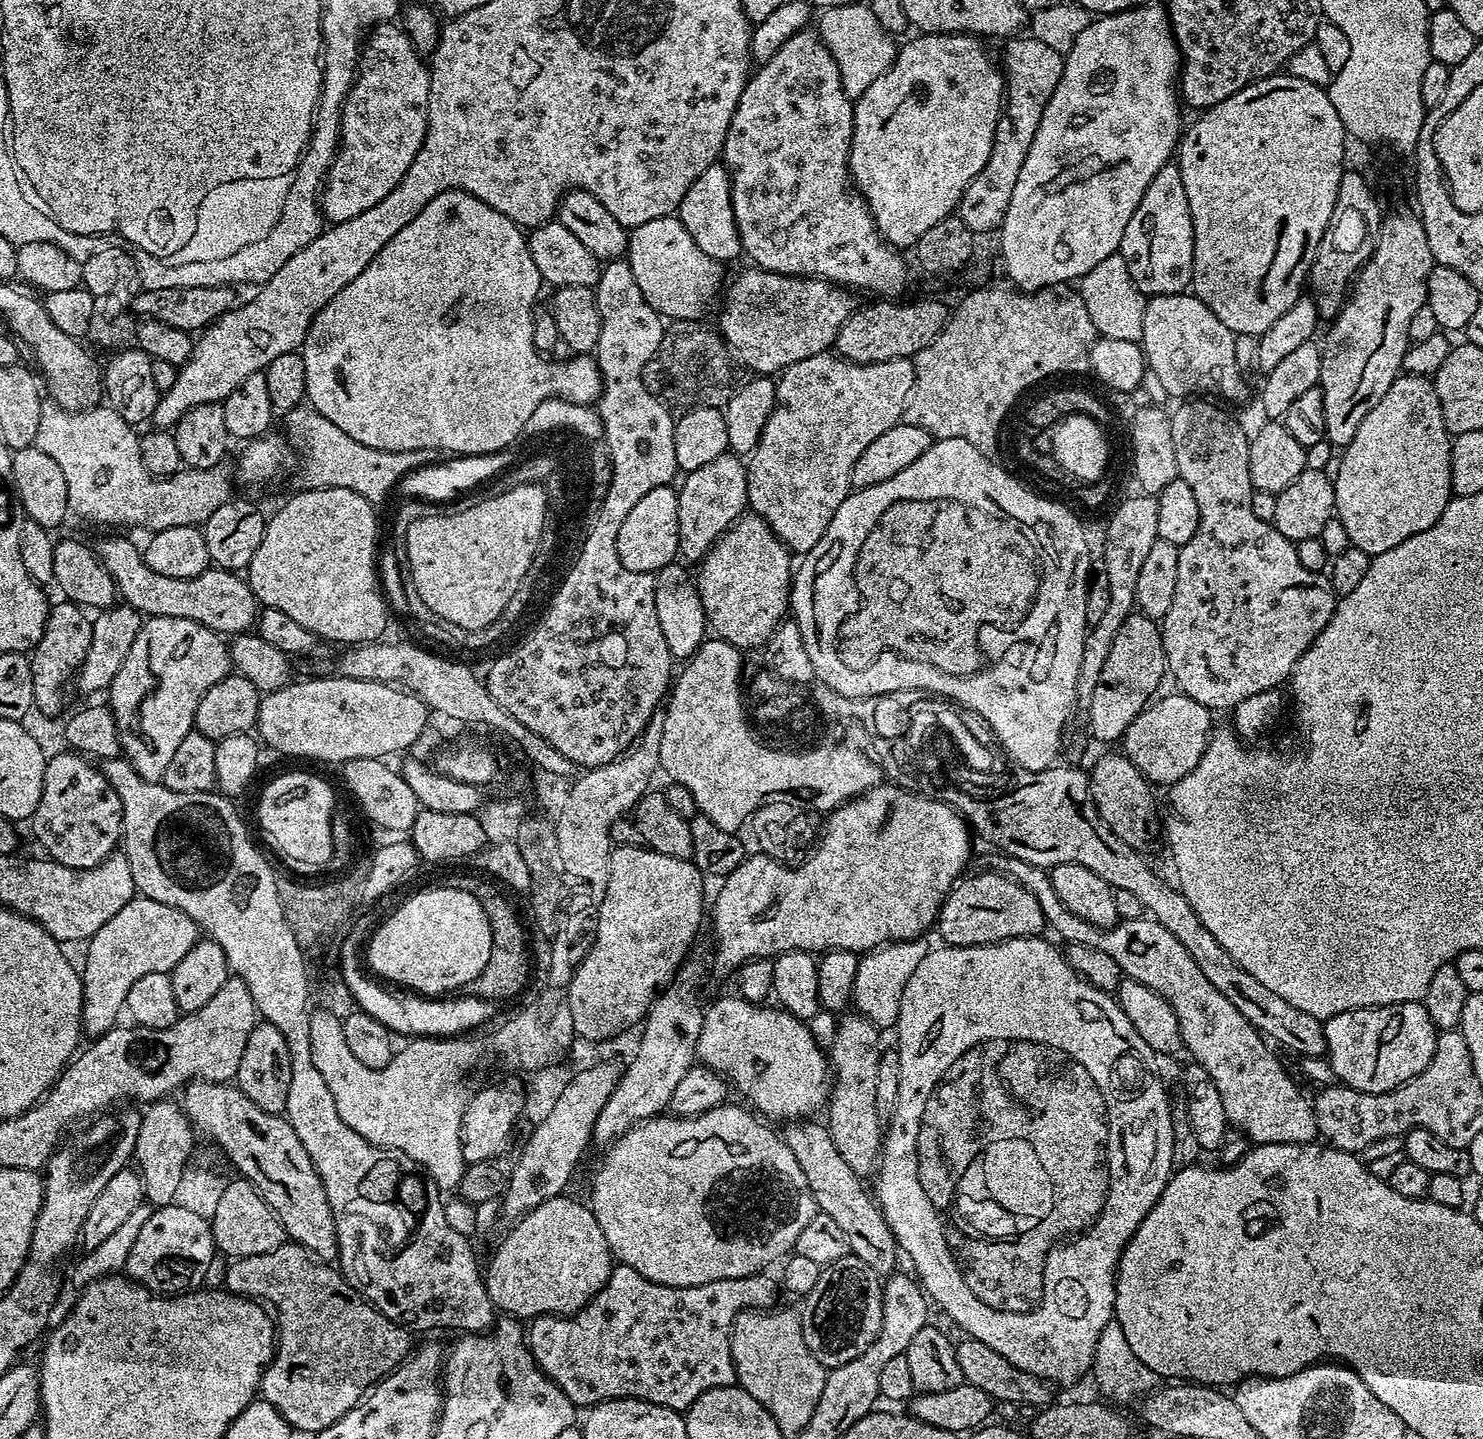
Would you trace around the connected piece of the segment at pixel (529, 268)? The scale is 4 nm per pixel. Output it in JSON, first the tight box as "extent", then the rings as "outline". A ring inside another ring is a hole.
{"extent":[302,188,600,456],"outline":[[[455,188],[455,189],[454,189],[454,190],[450,190],[450,191],[449,191],[449,192],[443,192],[443,193],[442,193],[442,194],[438,194],[438,195],[437,195],[437,196],[435,196],[435,197],[434,197],[434,198],[430,198],[430,202],[426,202],[426,206],[422,206],[422,210],[421,210],[421,211],[420,211],[420,213],[419,213],[419,214],[418,214],[418,215],[416,215],[416,217],[414,217],[414,218],[413,218],[413,220],[411,220],[411,221],[410,221],[410,222],[406,222],[406,226],[402,226],[402,230],[398,230],[398,234],[394,234],[394,238],[390,238],[390,242],[386,242],[386,246],[382,246],[382,250],[378,250],[378,254],[377,254],[377,255],[376,255],[376,257],[375,257],[375,258],[373,258],[373,260],[372,260],[372,261],[371,261],[371,262],[370,262],[370,266],[366,266],[366,270],[362,270],[362,274],[358,274],[358,278],[354,278],[354,282],[350,282],[350,286],[345,286],[345,288],[343,288],[343,290],[338,290],[338,294],[334,294],[334,298],[330,298],[330,302],[326,302],[326,306],[325,306],[325,307],[324,307],[324,309],[323,309],[323,310],[321,310],[321,311],[320,311],[320,313],[319,313],[319,314],[318,314],[318,315],[317,315],[317,316],[316,316],[316,317],[315,317],[315,318],[314,318],[314,322],[313,322],[313,323],[312,323],[312,325],[311,325],[311,326],[310,326],[310,330],[309,330],[309,331],[308,331],[308,333],[307,333],[307,334],[306,334],[306,338],[305,338],[305,339],[304,339],[304,346],[303,346],[303,349],[302,349],[302,355],[303,355],[303,358],[304,358],[304,361],[305,361],[305,362],[306,362],[306,390],[307,390],[307,391],[308,391],[308,394],[307,394],[307,397],[306,397],[306,400],[307,400],[307,403],[308,403],[308,404],[309,404],[309,405],[311,405],[311,407],[313,407],[313,408],[315,408],[315,409],[316,409],[316,412],[317,412],[317,413],[318,413],[318,414],[322,414],[322,418],[330,418],[330,422],[334,422],[334,426],[339,426],[339,428],[340,428],[340,429],[342,429],[342,431],[343,431],[343,432],[344,432],[344,433],[345,433],[345,434],[350,434],[350,438],[355,438],[355,439],[356,439],[356,441],[358,441],[358,442],[362,442],[362,446],[374,446],[374,450],[390,450],[390,451],[391,451],[391,452],[393,452],[393,451],[394,451],[394,450],[426,450],[426,449],[427,449],[427,448],[438,448],[438,449],[440,449],[440,451],[441,451],[441,453],[444,453],[444,454],[459,454],[459,455],[461,455],[461,456],[470,456],[470,455],[486,455],[486,454],[488,454],[488,453],[491,453],[491,452],[503,452],[503,450],[505,450],[505,449],[507,449],[507,448],[508,448],[508,447],[509,447],[509,446],[512,446],[512,445],[515,445],[515,444],[514,444],[514,442],[515,442],[515,440],[516,440],[516,439],[518,439],[518,438],[519,438],[519,436],[522,436],[522,433],[523,433],[523,432],[524,432],[524,427],[525,427],[525,426],[526,426],[526,422],[530,422],[530,414],[534,414],[534,410],[538,410],[538,406],[539,406],[539,405],[540,405],[540,404],[541,404],[541,403],[542,403],[542,402],[546,402],[546,401],[547,401],[547,400],[551,400],[551,399],[553,399],[553,398],[555,398],[555,399],[557,399],[557,400],[569,400],[569,401],[570,401],[570,402],[574,402],[574,403],[575,403],[575,404],[587,404],[587,405],[589,405],[589,406],[592,406],[592,405],[595,405],[595,404],[596,404],[596,403],[597,403],[597,401],[599,401],[599,398],[600,398],[600,367],[599,367],[599,366],[597,366],[597,365],[596,365],[596,362],[595,362],[595,359],[593,359],[593,357],[592,357],[592,356],[591,356],[591,355],[588,355],[588,354],[572,354],[572,355],[569,355],[569,357],[570,357],[570,358],[569,358],[569,360],[552,360],[552,359],[556,359],[556,358],[549,358],[549,357],[548,357],[548,356],[547,356],[547,355],[545,355],[545,353],[542,353],[542,352],[539,352],[539,350],[537,350],[537,349],[536,349],[536,347],[535,347],[535,346],[534,346],[534,338],[533,338],[533,337],[532,337],[532,309],[533,309],[533,308],[535,308],[535,307],[537,307],[537,304],[538,304],[538,300],[536,300],[536,295],[538,295],[538,294],[539,294],[539,292],[540,292],[540,288],[541,288],[541,289],[542,289],[542,281],[541,281],[541,279],[540,279],[540,275],[539,275],[539,274],[538,274],[538,266],[534,266],[534,258],[530,258],[530,250],[529,250],[529,249],[528,249],[528,237],[527,237],[527,235],[525,235],[525,233],[524,233],[524,232],[523,232],[523,231],[522,231],[522,229],[521,229],[521,227],[520,227],[520,225],[519,225],[519,224],[516,224],[516,223],[515,223],[515,222],[513,222],[513,220],[511,220],[511,219],[510,219],[510,218],[506,218],[506,214],[502,214],[502,213],[501,213],[501,212],[499,212],[499,211],[498,211],[498,210],[494,210],[494,206],[486,206],[486,202],[482,202],[482,198],[474,198],[474,194],[470,194],[470,193],[469,193],[469,192],[464,192],[464,191],[463,191],[463,190],[462,190],[462,189],[460,189],[460,188]]]}

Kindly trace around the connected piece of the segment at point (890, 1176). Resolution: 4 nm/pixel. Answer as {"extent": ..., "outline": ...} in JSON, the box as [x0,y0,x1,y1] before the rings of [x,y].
{"extent":[874,935,1174,1385],"outline":[[[1043,935],[1027,936],[1026,938],[1014,938],[1013,940],[1003,940],[1001,944],[979,944],[969,948],[953,948],[951,946],[933,947],[918,962],[918,967],[914,969],[914,974],[910,974],[910,982],[906,982],[906,990],[902,990],[902,1006],[898,1010],[898,1018],[894,1025],[895,1031],[900,1031],[900,1069],[902,1070],[902,1082],[900,1083],[900,1093],[896,1109],[892,1111],[890,1123],[882,1136],[882,1151],[880,1154],[880,1167],[874,1177],[876,1192],[874,1188],[874,1199],[880,1206],[880,1213],[886,1218],[890,1230],[894,1234],[899,1251],[908,1255],[908,1260],[912,1263],[911,1271],[915,1279],[919,1280],[925,1296],[933,1305],[936,1304],[964,1331],[965,1337],[986,1342],[990,1350],[998,1350],[1006,1362],[1014,1362],[1018,1370],[1026,1374],[1037,1376],[1040,1380],[1047,1380],[1049,1385],[1056,1384],[1076,1384],[1085,1375],[1089,1375],[1092,1367],[1092,1359],[1098,1346],[1098,1338],[1102,1338],[1104,1332],[1109,1331],[1110,1325],[1114,1320],[1116,1311],[1116,1270],[1120,1266],[1120,1255],[1124,1253],[1125,1246],[1130,1242],[1130,1238],[1140,1228],[1140,1223],[1148,1217],[1150,1210],[1158,1202],[1162,1190],[1174,1175],[1174,1165],[1172,1163],[1172,1151],[1174,1150],[1174,1134],[1171,1130],[1171,1106],[1169,1089],[1164,1089],[1164,1080],[1160,1077],[1160,1068],[1156,1065],[1158,1053],[1150,1050],[1146,1042],[1138,1035],[1138,1030],[1134,1030],[1130,1018],[1122,1014],[1120,1004],[1115,995],[1098,990],[1090,982],[1086,982],[1084,977],[1069,966],[1065,953],[1060,952],[1051,944],[1044,940]]]}

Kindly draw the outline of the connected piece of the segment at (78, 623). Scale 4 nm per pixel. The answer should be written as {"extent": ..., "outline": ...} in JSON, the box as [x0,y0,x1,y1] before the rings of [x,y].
{"extent":[30,599,93,716],"outline":[[[61,599],[59,603],[49,607],[42,638],[30,653],[30,674],[34,682],[32,702],[35,711],[40,711],[44,716],[56,716],[63,710],[64,699],[68,696],[68,683],[77,679],[86,654],[90,654],[92,641],[93,617],[71,600]]]}

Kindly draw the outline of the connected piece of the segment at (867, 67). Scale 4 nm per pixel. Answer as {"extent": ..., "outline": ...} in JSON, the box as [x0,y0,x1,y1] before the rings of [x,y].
{"extent":[818,2,898,96],"outline":[[[854,2],[850,6],[834,6],[823,9],[818,25],[820,39],[838,62],[838,74],[847,96],[866,94],[866,89],[882,78],[882,74],[892,64],[898,51],[897,41],[880,25],[878,18],[868,9],[867,3]]]}

